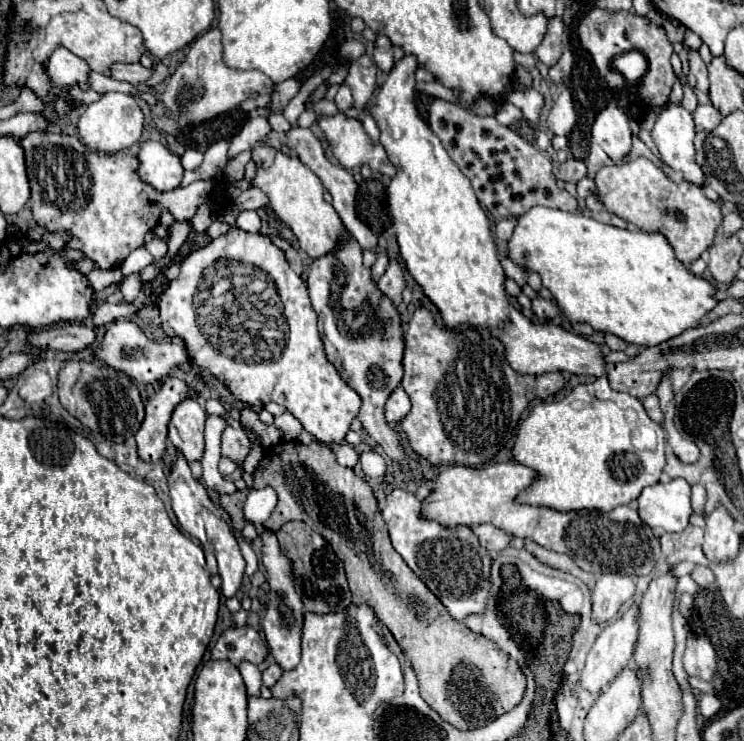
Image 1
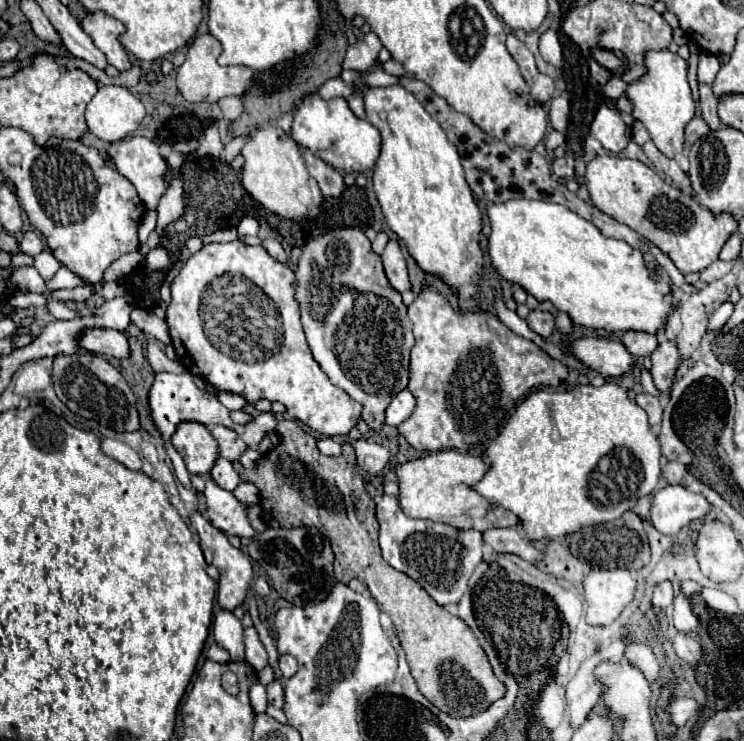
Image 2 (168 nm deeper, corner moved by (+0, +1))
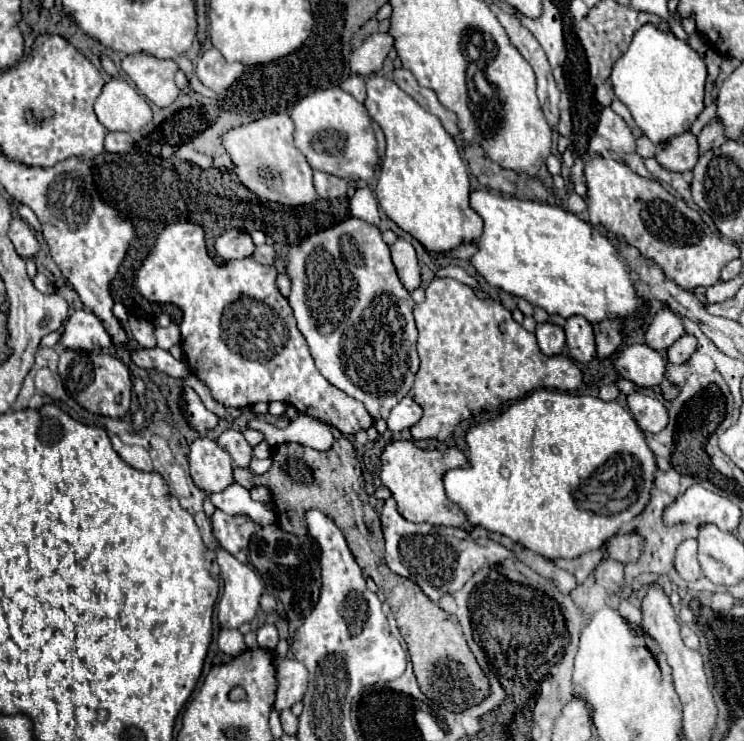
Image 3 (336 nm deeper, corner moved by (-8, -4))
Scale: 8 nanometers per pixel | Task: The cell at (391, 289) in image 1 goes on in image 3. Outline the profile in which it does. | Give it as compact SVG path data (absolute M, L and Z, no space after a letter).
M397 239L391 245L391 259L393 259L393 265L397 269L397 275L403 283L403 287L409 293L413 293L419 287L419 265L417 265L413 245L405 239Z

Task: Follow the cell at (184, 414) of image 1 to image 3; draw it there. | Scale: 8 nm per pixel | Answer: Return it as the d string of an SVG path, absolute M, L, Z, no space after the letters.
M199 437L189 445L189 467L193 483L207 493L223 491L233 483L231 455L213 439Z

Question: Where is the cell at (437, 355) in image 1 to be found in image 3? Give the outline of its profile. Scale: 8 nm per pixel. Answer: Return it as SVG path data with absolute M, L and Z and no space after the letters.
M435 277L427 291L427 299L421 305L415 305L413 315L419 329L417 351L421 357L421 367L415 375L413 389L409 395L421 405L423 417L417 425L411 427L413 439L437 439L447 441L455 435L455 429L463 421L471 421L473 417L485 411L499 411L505 403L523 399L527 393L535 389L559 389L573 391L581 385L579 367L561 355L543 355L533 333L523 329L501 303L485 299L481 301L475 291L457 279L451 277Z

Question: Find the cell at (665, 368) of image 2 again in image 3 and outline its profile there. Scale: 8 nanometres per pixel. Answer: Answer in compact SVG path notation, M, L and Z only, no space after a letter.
M683 335L681 339L677 339L669 349L667 349L667 359L673 365L681 365L685 361L689 361L689 357L693 355L693 351L697 349L697 341L693 335Z

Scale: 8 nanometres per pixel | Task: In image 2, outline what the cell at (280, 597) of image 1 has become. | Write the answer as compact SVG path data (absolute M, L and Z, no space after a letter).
M283 654L283 656L279 658L279 668L281 668L281 672L283 672L283 678L287 680L287 678L295 676L295 672L297 672L297 660L295 660L293 656L289 656L289 654Z

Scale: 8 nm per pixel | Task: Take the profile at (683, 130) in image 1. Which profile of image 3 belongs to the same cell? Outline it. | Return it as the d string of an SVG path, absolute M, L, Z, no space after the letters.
M649 23L635 33L627 53L615 63L611 83L615 95L629 107L641 131L655 145L663 145L667 137L689 131L693 121L701 115L705 77L705 61L687 41L679 41L671 31L663 33Z

